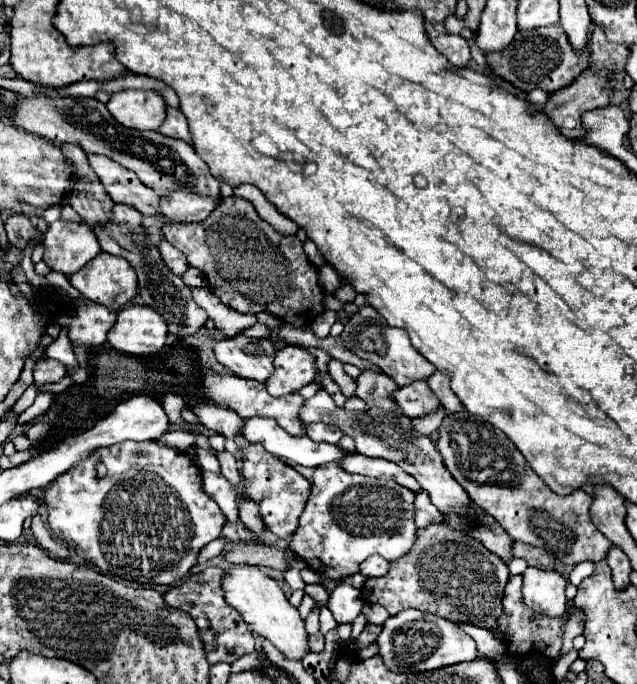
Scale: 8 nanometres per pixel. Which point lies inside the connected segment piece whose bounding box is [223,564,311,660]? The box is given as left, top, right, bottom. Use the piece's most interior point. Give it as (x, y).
(262, 603)

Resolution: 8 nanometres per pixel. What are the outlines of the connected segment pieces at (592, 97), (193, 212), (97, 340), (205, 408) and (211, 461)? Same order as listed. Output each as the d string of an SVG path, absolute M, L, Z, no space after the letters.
M591 72L579 74L571 86L549 94L549 100L543 104L543 114L547 114L565 138L583 136L581 114L609 104L613 88L609 80L609 76L593 76Z
M175 190L161 198L161 212L169 220L177 222L201 222L205 220L221 202L221 196L211 198L197 192Z
M87 304L73 314L61 314L59 326L67 330L69 340L79 346L101 346L107 340L107 332L117 316L115 310L101 304Z
M199 404L193 408L193 412L199 416L201 424L217 434L223 434L227 438L225 450L231 454L237 454L239 446L237 446L237 438L241 436L241 428L243 428L243 418L227 408L221 406L213 406L213 404Z
M197 448L197 458L199 458L199 466L201 466L203 470L207 470L207 472L213 472L213 474L221 476L219 460L217 460L217 456L215 456L215 454L211 454L211 452L207 452L207 450Z

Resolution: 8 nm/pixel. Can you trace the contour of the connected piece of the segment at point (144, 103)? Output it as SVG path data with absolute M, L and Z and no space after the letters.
M121 90L111 94L107 102L113 118L137 130L157 130L165 120L167 104L163 96L155 90Z

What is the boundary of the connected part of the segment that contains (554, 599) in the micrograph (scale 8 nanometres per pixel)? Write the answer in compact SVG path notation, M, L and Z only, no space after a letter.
M529 566L523 572L523 602L539 614L563 616L567 612L565 588L567 580L557 570Z

